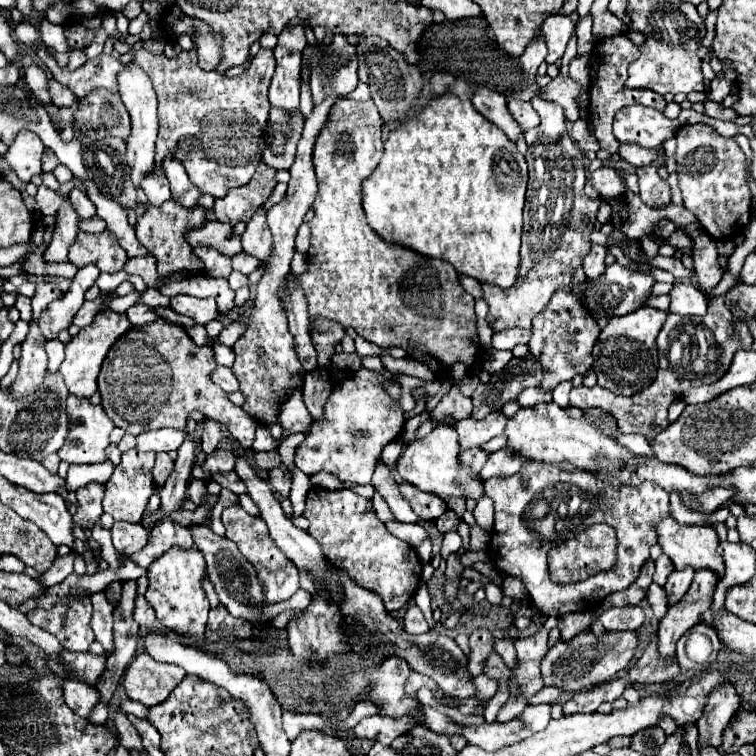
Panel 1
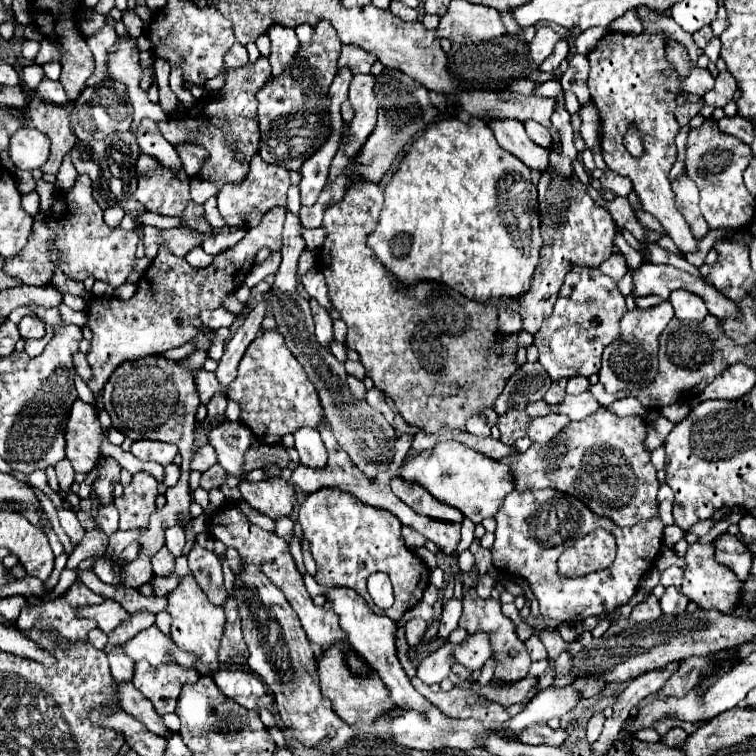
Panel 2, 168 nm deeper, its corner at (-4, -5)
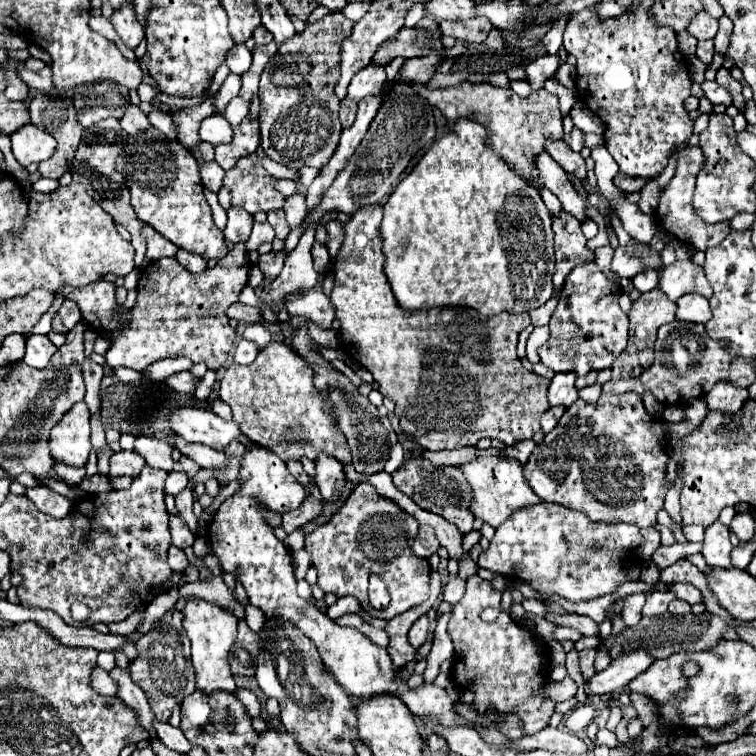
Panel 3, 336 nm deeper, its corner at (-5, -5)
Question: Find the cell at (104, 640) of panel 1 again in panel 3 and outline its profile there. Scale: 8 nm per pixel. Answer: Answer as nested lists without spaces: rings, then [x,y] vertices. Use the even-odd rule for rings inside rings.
[[[115,667],[115,669],[109,671],[109,675],[117,683],[117,697],[127,707],[131,707],[137,713],[141,725],[151,733],[151,737],[155,737],[155,731],[151,727],[151,723],[153,723],[153,711],[151,711],[151,707],[149,707],[149,703],[145,699],[145,693],[141,691],[141,687],[137,683],[133,683],[133,679],[131,679],[131,675],[129,675],[127,669]]]

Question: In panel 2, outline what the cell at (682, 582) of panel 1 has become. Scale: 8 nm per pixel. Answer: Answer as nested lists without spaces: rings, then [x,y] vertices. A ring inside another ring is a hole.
[[[668,587],[666,593],[662,595],[660,603],[662,603],[662,611],[664,613],[682,613],[682,611],[686,611],[688,599],[678,589],[670,589]]]

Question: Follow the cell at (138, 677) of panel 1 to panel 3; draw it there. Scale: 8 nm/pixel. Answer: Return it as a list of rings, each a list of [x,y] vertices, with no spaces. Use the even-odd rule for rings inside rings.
[[[167,611],[153,629],[137,641],[139,657],[129,665],[133,681],[145,691],[155,719],[167,723],[175,705],[195,691],[195,671],[191,665],[191,645],[181,627],[181,611]]]

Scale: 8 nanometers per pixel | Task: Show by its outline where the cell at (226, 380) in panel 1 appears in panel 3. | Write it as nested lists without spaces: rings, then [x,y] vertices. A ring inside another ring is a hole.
[[[181,371],[181,373],[175,373],[175,375],[165,379],[167,387],[171,387],[177,393],[185,393],[185,395],[195,395],[195,389],[197,389],[199,381],[201,379],[195,377],[191,371]]]

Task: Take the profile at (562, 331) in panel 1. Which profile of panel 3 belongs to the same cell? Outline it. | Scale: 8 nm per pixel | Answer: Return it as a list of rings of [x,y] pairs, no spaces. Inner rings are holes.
[[[581,263],[579,267],[573,267],[561,289],[557,309],[549,321],[551,337],[539,347],[541,363],[553,371],[571,371],[577,377],[587,375],[589,371],[609,369],[627,347],[629,337],[629,319],[619,307],[619,295],[619,281],[607,279],[595,263]]]

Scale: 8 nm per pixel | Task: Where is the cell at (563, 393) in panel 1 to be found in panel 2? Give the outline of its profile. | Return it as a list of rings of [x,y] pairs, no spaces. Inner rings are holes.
[[[572,377],[568,379],[568,387],[566,387],[566,393],[582,393],[582,391],[588,391],[590,389],[590,383],[586,377]]]

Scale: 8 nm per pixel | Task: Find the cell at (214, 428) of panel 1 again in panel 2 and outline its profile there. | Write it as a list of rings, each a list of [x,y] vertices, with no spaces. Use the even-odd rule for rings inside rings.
[[[202,445],[202,447],[198,447],[198,449],[194,451],[194,455],[192,455],[190,471],[200,471],[200,473],[204,473],[204,471],[208,471],[214,463],[216,463],[216,455],[214,455],[212,447],[210,447],[210,445]]]

